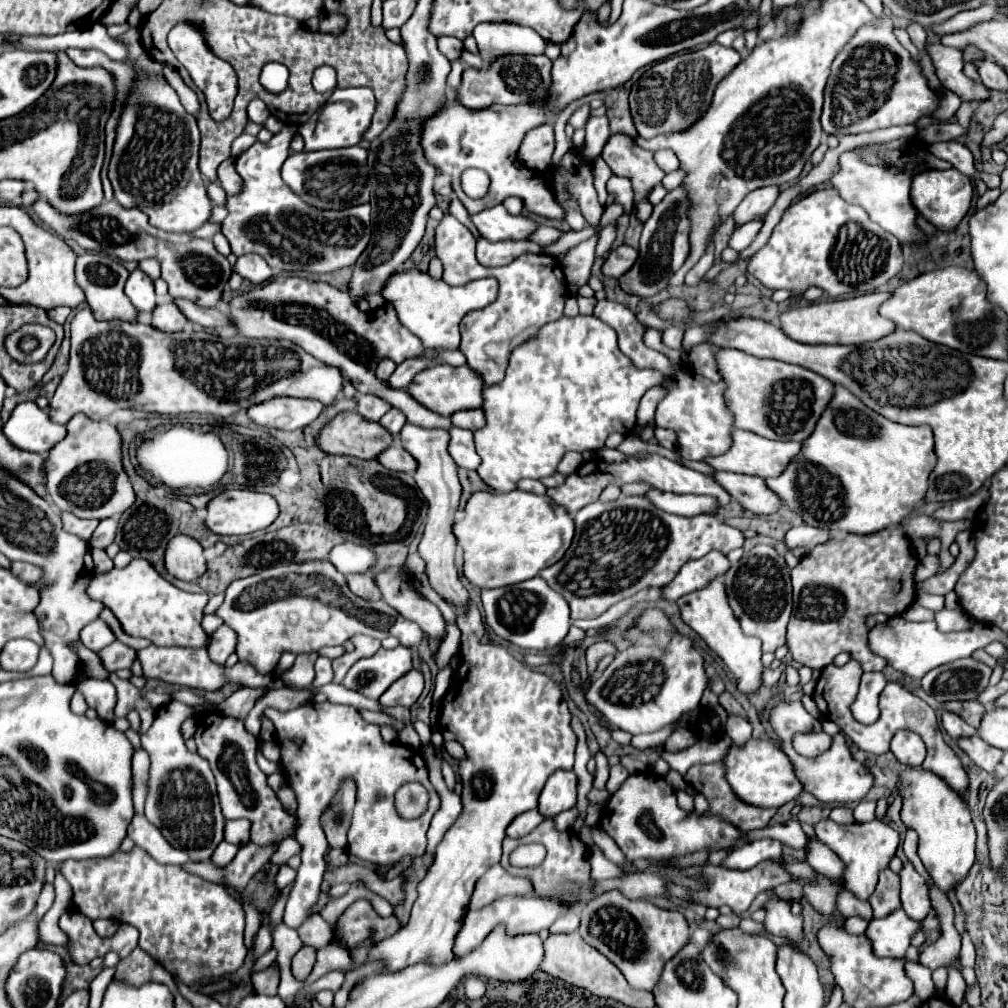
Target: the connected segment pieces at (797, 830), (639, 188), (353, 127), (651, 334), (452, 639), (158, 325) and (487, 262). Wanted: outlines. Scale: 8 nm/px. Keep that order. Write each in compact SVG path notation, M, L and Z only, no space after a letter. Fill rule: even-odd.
M792 818L786 824L776 824L776 826L766 826L766 828L746 832L744 838L746 838L746 842L762 838L772 838L774 840L780 840L782 844L788 844L792 848L804 850L806 834L802 830L800 822L796 818Z
M614 134L606 142L602 158L616 176L624 176L632 182L636 218L646 222L653 212L648 194L652 186L664 178L664 172L656 166L653 153L636 146L630 136Z
M336 88L332 96L328 99L328 104L318 112L316 126L307 130L307 123L300 125L298 133L302 134L306 146L306 152L312 150L324 150L324 148L344 148L344 146L354 146L360 142L362 132L370 126L372 114L374 114L374 94L370 88Z
M650 326L644 328L644 344L646 344L648 348L660 350L660 352L664 352L664 348L666 348L666 346L660 342L660 332L654 332L654 328L650 328Z
M446 622L446 632L446 638L444 638L444 642L440 644L440 648L438 648L436 656L434 656L440 670L450 666L450 662L458 654L458 646L460 646L461 631L457 624Z
M164 298L162 304L158 304L152 312L152 326L160 332L180 332L188 320L176 306L172 306L170 298Z
M480 236L476 243L476 257L484 266L506 266L523 253L543 254L543 248L539 244L529 240L505 240L502 242L490 242ZM480 244L488 244L486 248Z

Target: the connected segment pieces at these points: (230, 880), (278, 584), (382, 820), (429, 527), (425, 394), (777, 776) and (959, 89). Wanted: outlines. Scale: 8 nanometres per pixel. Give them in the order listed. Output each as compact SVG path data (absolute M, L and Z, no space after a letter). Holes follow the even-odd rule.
M248 842L238 850L236 858L226 868L216 868L212 862L188 862L182 868L210 882L230 884L240 892L248 884L248 880L262 868L262 864L272 858L276 848L278 844L256 846L254 842Z
M328 560L278 564L256 576L234 580L216 614L236 632L238 658L252 662L262 674L274 672L284 650L294 654L302 654L302 650L316 652L322 646L338 646L356 634L378 640L394 636L406 648L418 648L424 640L422 628L416 622L402 618L384 600L374 602L352 594L344 574Z
M312 702L290 712L266 708L264 714L276 728L276 738L280 744L280 764L286 772L288 786L292 788L298 802L300 828L294 838L302 846L302 864L296 872L296 880L288 894L284 912L284 924L290 928L298 928L302 920L310 916L312 906L320 898L320 885L326 870L324 855L328 848L320 824L320 812L336 794L342 778L354 778L358 786L354 818L348 832L348 852L368 862L384 864L400 862L406 856L422 856L426 852L426 830L440 808L440 796L429 780L428 770L424 766L418 768L412 760L400 756L400 746L394 742L384 742L384 738L378 734L378 726L364 722L358 710L352 706ZM410 780L422 782L430 792L428 810L418 820L404 820L394 808L394 792L400 788L400 784Z
M406 424L402 428L402 432L398 434L398 438L400 438L400 444L404 446L404 450L410 452L412 458L418 462L418 470L416 470L414 478L416 478L416 484L422 490L424 498L430 504L424 534L422 534L422 540L420 540L420 546L418 546L418 554L426 562L426 574L428 574L430 586L448 604L464 610L470 604L470 596L468 596L468 590L464 588L464 584L458 578L458 570L456 570L456 564L454 564L456 538L452 534L452 522L454 522L454 514L456 514L458 504L460 504L462 486L458 482L458 476L456 476L458 466L452 462L448 450L446 450L448 432L444 432L444 430L420 430L420 426Z
M436 364L432 368L426 368L426 370L416 374L416 378L406 388L406 392L416 402L420 402L428 410L432 410L436 414L442 414L442 416L450 416L452 412L458 412L458 410L480 408L482 406L482 382L480 382L480 376L474 374L468 366L454 368L454 366L448 366L448 364Z
M750 738L744 746L732 744L726 752L726 756L722 758L724 766L726 766L726 780L732 788L732 792L750 806L760 806L760 808L780 808L782 804L794 800L800 792L800 780L794 774L794 766L790 762L790 758L770 740L766 738Z
M928 44L924 50L936 68L936 76L940 78L942 86L954 94L958 94L962 100L974 100L974 98L988 98L988 90L982 84L974 84L968 80L962 72L964 58L962 52L956 48L948 48L942 44Z

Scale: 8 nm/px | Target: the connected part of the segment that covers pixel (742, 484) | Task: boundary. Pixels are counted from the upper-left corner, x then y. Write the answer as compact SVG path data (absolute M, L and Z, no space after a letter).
M712 472L712 478L744 508L754 514L774 514L782 502L762 478L746 476L746 474L732 474L732 472Z

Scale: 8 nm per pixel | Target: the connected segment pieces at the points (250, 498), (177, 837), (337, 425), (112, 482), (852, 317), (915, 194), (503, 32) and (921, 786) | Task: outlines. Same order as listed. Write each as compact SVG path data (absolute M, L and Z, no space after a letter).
M232 488L224 490L222 494L214 496L208 506L206 506L206 526L222 536L230 534L250 534L262 528L268 528L276 516L278 516L278 504L270 494L260 494L254 490L244 490L244 488Z
M168 702L164 706L160 706L156 710L156 718L150 726L150 730L146 734L142 734L142 748L148 752L150 756L150 772L148 772L148 796L146 796L146 818L162 832L162 836L180 850L186 850L186 854L190 856L190 860L210 860L212 852L216 850L216 846L224 840L224 816L222 816L222 808L218 802L218 794L216 794L216 784L214 784L214 776L212 770L208 766L208 762L196 754L190 752L184 744L180 726L184 722L184 718L192 718L194 712L190 706L182 704L182 702Z
M356 412L336 414L318 434L316 444L322 452L334 456L356 456L372 460L394 442L378 422L368 422Z
M76 414L66 424L68 434L60 440L44 460L44 486L48 498L62 510L78 518L112 518L120 516L134 504L132 484L120 462L120 434L110 422L92 422L84 414Z
M886 292L862 294L846 300L828 300L828 302L810 302L808 306L794 306L778 316L778 326L782 332L802 344L852 344L860 346L890 334L896 326L886 318L878 316L878 306L888 298Z
M956 168L948 170L926 170L922 174L916 174L912 180L912 202L918 208L918 212L938 230L952 232L958 228L962 218L968 214L972 206L974 186L968 176L958 172Z
M480 24L474 30L484 66L512 54L542 54L546 42L524 26L516 24Z
M912 768L906 770L900 778L900 796L904 800L902 804L902 822L906 828L912 828L918 834L918 856L924 864L924 868L928 870L928 874L932 876L934 884L948 894L952 888L956 888L962 878L968 876L968 870L974 864L974 842L976 842L976 832L974 832L974 824L968 812L968 806L964 802L964 798L960 798L954 790L950 790L936 774L924 770L924 768Z

